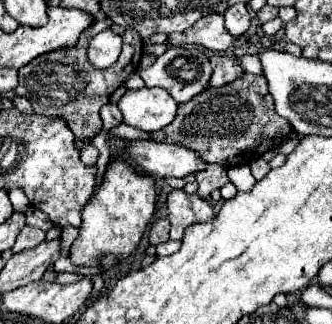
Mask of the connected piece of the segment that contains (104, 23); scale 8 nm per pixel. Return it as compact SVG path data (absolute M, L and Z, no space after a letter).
M100 19L80 35L80 39L74 47L62 47L58 51L32 59L26 67L22 67L22 71L18 71L20 83L18 83L16 95L24 95L32 103L34 113L38 113L38 115L48 115L48 117L60 115L68 123L74 123L74 125L96 123L100 119L100 107L104 103L108 103L110 95L126 81L128 73L132 73L134 67L138 67L140 57L142 57L140 35L134 29L126 29L122 35L124 47L122 47L118 61L108 69L102 69L102 71L94 69L86 59L86 45L96 33L108 29L110 25L112 25L110 19Z

